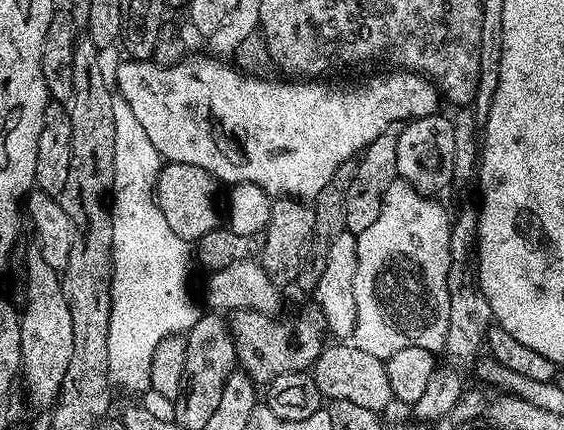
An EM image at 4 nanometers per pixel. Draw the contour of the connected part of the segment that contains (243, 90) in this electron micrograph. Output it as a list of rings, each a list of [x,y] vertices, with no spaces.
[[[194,58],[177,62],[174,66],[157,66],[153,60],[122,60],[118,64],[118,76],[116,79],[117,93],[132,108],[132,116],[140,120],[148,140],[156,144],[156,148],[162,153],[166,162],[179,162],[180,164],[196,164],[196,168],[204,168],[213,174],[222,184],[237,184],[239,182],[251,182],[264,192],[271,196],[281,196],[284,198],[300,198],[303,200],[312,200],[332,180],[336,168],[340,164],[351,161],[355,156],[361,155],[384,128],[393,122],[405,123],[411,118],[423,118],[429,114],[439,113],[440,95],[438,87],[426,75],[417,72],[390,72],[394,74],[382,74],[379,78],[370,78],[367,82],[362,82],[359,86],[350,86],[345,90],[342,86],[329,86],[326,80],[282,80],[286,82],[269,82],[266,76],[251,76],[249,73],[243,73],[242,70],[233,65],[225,66],[225,61],[210,58]]]

